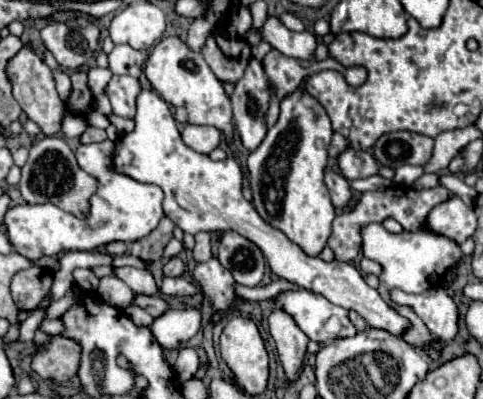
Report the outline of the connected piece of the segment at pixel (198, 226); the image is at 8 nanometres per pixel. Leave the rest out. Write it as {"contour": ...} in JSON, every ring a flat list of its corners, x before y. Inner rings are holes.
{"contour":[[141,88,137,96,135,130,123,134,115,154,115,170,135,178,137,182,157,184,167,196,171,196,171,202,165,208,167,212,171,212,171,220,183,232,239,232,261,248,271,270,279,278,285,278,299,288,317,292,345,310,355,310,373,328,403,336,403,332,407,332,407,328,411,326,409,320,399,316,399,312,391,308,375,288,367,286,363,274,359,274,355,266,343,264,339,260,325,262,319,256,307,256,297,244,291,244,291,240,287,240,287,236,283,236,279,228,267,224,257,214,253,204,247,202,241,194,243,172,239,164,233,158,215,162,209,156,185,146,167,102,159,98,153,90]]}

